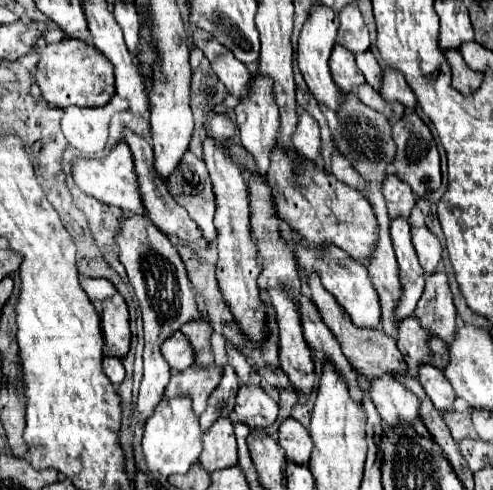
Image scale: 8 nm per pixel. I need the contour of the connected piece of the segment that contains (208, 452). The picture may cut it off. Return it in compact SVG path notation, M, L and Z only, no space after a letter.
M228 417L218 419L208 433L204 433L204 451L198 459L202 467L212 473L216 469L226 469L238 465L236 453L236 437L234 427Z

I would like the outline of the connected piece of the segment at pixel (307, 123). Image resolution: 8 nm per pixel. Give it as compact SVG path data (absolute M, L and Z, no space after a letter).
M300 109L298 111L298 123L296 123L296 131L294 131L294 149L314 161L314 163L320 163L320 131L318 131L318 123L316 119Z

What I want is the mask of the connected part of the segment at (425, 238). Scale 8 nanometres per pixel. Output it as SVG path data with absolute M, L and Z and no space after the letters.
M426 225L412 227L410 233L412 233L412 243L418 253L420 265L424 267L426 273L434 273L442 259L442 245L440 245L438 237Z

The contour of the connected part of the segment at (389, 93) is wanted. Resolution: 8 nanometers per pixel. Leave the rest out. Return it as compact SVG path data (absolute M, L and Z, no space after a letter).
M392 67L384 69L380 93L388 101L400 101L404 107L410 107L410 109L416 107L416 95L412 93L412 89L408 87L404 75L398 69L392 69Z

